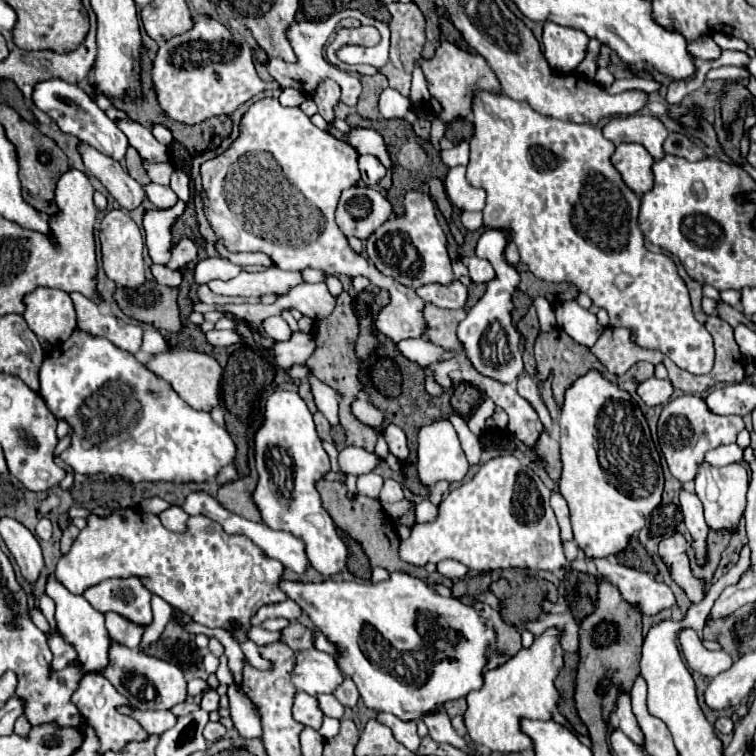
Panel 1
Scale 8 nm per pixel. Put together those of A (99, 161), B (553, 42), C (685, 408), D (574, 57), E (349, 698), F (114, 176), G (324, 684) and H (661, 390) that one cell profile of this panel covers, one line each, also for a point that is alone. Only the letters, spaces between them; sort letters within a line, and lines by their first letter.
A F
B D
C
E
G
H

